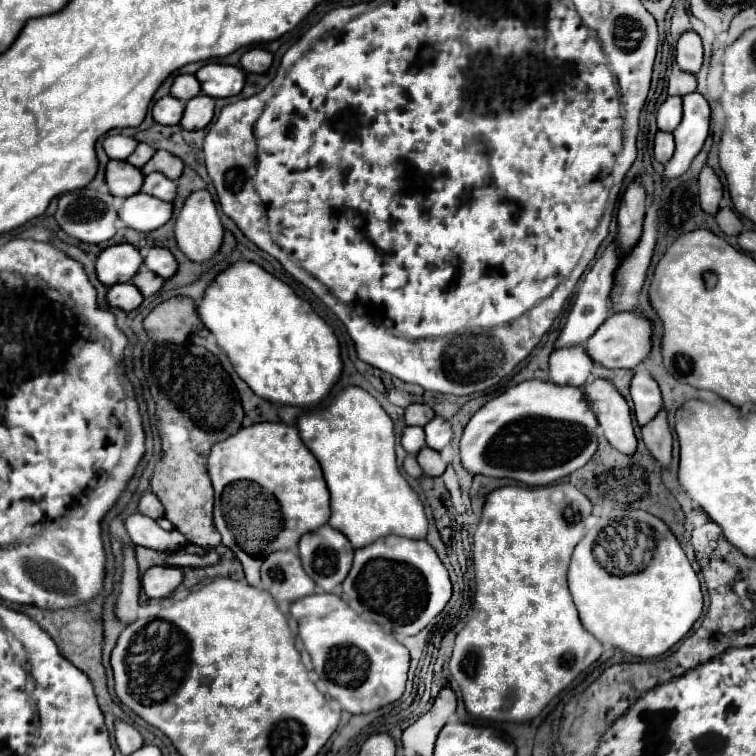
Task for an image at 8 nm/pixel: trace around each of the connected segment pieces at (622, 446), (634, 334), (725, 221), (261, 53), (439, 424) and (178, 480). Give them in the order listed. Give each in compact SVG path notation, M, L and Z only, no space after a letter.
M594 378L592 382L584 384L582 392L598 418L598 424L606 436L606 440L624 454L636 452L636 436L632 426L632 416L628 402L616 390L610 380Z
M610 314L610 318L584 342L590 360L604 368L636 368L650 352L652 324L642 314Z
M720 208L716 214L716 222L720 226L720 230L728 236L738 236L742 232L742 220L736 212L732 212L730 208Z
M252 48L242 54L240 58L240 68L244 72L254 72L254 74L264 74L272 64L272 54L264 48Z
M436 416L432 422L428 422L428 426L424 428L424 432L426 432L426 444L428 444L428 448L432 448L436 452L440 452L452 440L452 426L442 416Z
M172 296L170 300L158 304L144 318L144 330L148 334L148 342L144 344L142 352L142 370L146 374L146 384L150 388L152 400L156 402L156 428L162 440L162 458L156 464L154 474L150 476L150 488L164 506L164 518L168 518L190 544L212 550L220 544L220 534L212 518L214 490L206 470L208 450L216 442L236 434L242 428L242 404L236 386L222 368L220 360L204 346L192 342L192 334L198 334L198 330L202 330L202 322L196 314L196 306L188 296Z

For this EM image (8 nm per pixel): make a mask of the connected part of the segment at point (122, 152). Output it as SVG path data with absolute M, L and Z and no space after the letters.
M108 136L104 142L104 152L108 154L108 158L114 158L114 160L126 160L132 150L138 146L138 142L134 138L128 138L128 136Z

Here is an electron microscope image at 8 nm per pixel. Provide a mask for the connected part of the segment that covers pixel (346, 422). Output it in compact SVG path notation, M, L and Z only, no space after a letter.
M346 386L342 388L332 402L324 410L306 410L298 422L300 438L306 448L318 458L324 478L330 490L330 526L336 526L342 534L348 534L348 540L354 548L368 546L376 538L384 534L396 534L404 538L426 538L428 520L424 514L424 506L404 476L398 472L396 454L394 454L394 426L390 416L378 404L374 396L370 396L360 386Z

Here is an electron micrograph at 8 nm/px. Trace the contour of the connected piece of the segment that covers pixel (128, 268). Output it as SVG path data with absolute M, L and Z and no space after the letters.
M132 244L108 246L96 258L96 276L104 286L130 282L142 266L142 256Z

